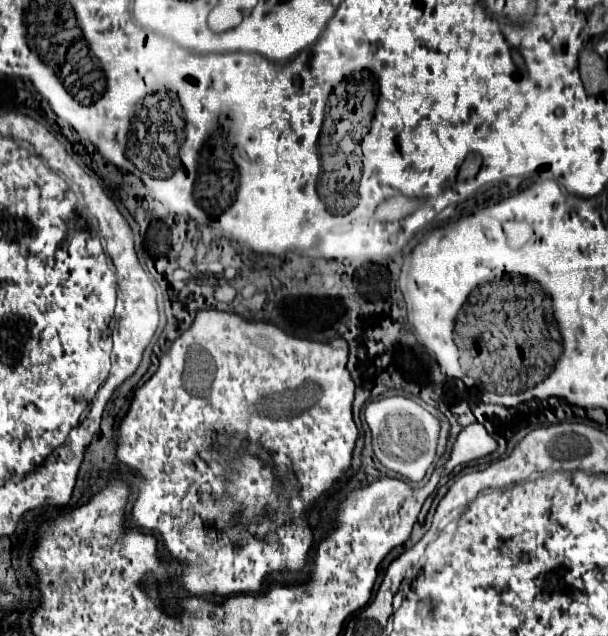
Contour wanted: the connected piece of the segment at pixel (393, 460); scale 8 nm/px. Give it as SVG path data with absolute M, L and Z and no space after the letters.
M402 395L372 401L366 405L364 413L366 413L366 423L372 429L374 453L380 459L380 463L404 475L410 481L422 481L426 469L432 465L436 457L436 443L440 435L438 419L432 413L428 413L424 407Z

